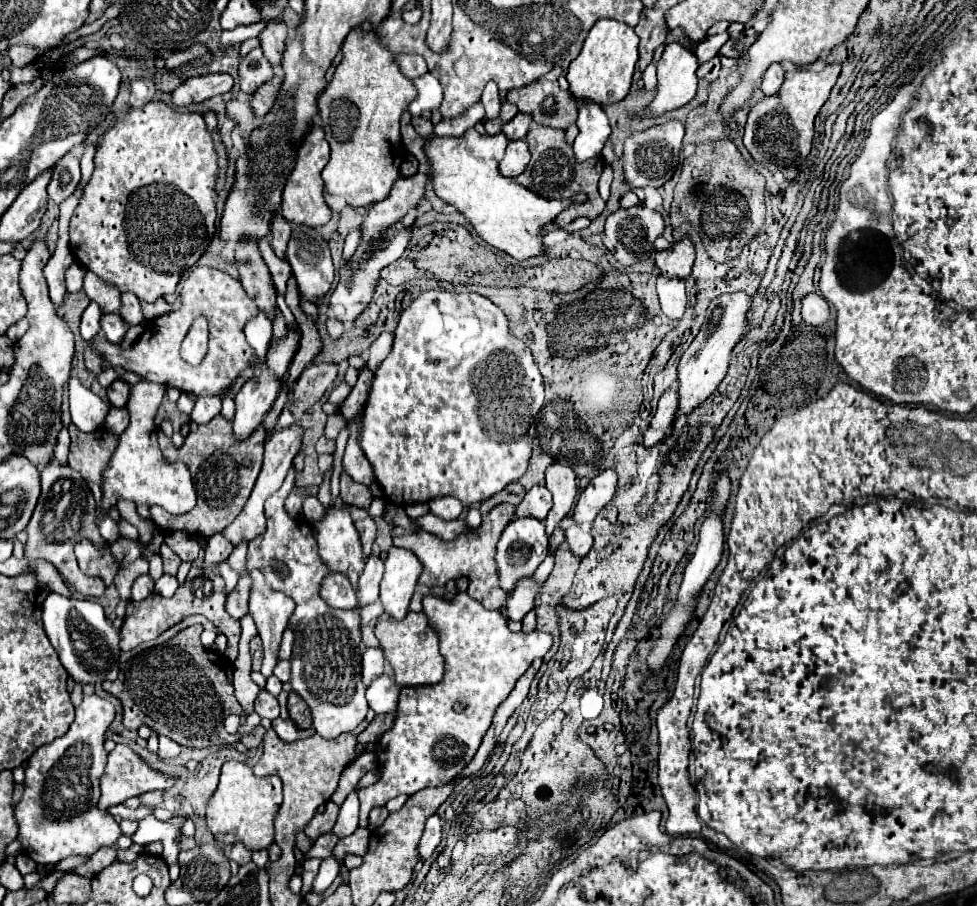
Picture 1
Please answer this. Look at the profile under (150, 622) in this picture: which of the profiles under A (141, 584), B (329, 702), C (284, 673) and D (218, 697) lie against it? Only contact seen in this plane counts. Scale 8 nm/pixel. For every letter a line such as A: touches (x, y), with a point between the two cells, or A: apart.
A: touches (140, 599)
B: touches (226, 611)
C: apart
D: touches (228, 659)

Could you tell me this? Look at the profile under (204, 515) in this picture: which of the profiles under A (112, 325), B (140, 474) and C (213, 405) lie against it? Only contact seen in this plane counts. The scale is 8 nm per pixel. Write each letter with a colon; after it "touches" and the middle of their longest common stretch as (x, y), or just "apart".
A: apart
B: touches (190, 476)
C: touches (209, 420)

